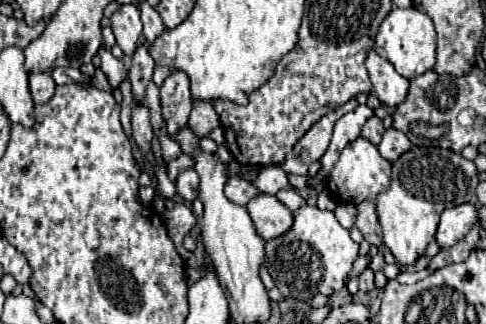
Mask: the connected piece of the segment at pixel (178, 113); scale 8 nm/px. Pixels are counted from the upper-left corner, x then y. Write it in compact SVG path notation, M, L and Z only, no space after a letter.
M174 72L164 80L164 84L160 86L160 104L164 130L170 138L174 138L188 124L192 110L190 80L184 72Z

